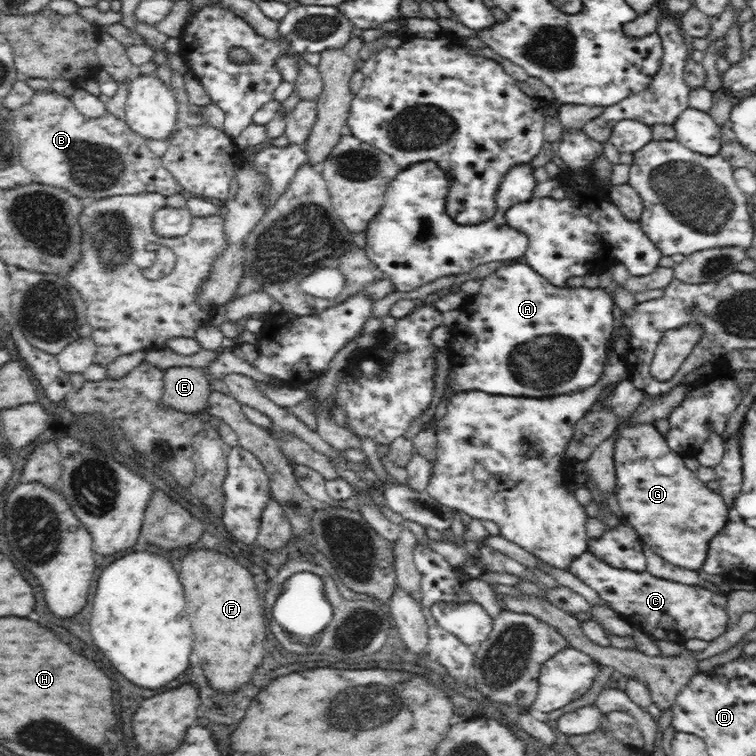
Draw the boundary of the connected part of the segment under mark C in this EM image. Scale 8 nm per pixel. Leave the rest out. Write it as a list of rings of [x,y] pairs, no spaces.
[[[584,552],[571,562],[569,571],[596,591],[600,598],[623,615],[634,627],[658,640],[684,644],[690,638],[713,640],[728,630],[727,595],[714,593],[702,586],[664,580],[646,571],[622,570]]]

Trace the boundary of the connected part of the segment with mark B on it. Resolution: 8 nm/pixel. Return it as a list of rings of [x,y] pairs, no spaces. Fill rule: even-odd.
[[[51,90],[35,91],[34,98],[28,104],[9,113],[13,132],[20,141],[21,165],[31,172],[34,183],[63,188],[86,202],[124,194],[137,195],[140,192],[159,192],[167,197],[179,191],[179,182],[164,167],[161,158],[150,151],[147,139],[108,111],[100,118],[88,118],[76,110],[70,97]]]

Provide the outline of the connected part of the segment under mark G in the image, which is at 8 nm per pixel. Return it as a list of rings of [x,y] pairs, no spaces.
[[[655,424],[622,425],[618,440],[614,443],[613,455],[616,474],[616,498],[625,520],[639,534],[643,545],[650,548],[666,562],[684,570],[700,571],[708,557],[709,544],[724,528],[729,506],[720,493],[706,488],[695,472],[688,470],[682,456],[673,451],[665,437],[656,430]]]

